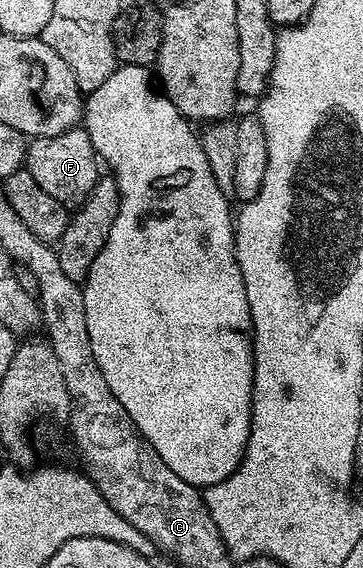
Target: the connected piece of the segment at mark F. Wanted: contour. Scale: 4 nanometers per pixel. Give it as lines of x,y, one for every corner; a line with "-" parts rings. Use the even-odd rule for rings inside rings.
81,125
55,136
34,138
26,146
23,167
31,173
31,177
35,177
35,182
45,192
55,197
55,201
70,209
76,209
84,203
91,189
95,189
99,178
97,151
91,137

